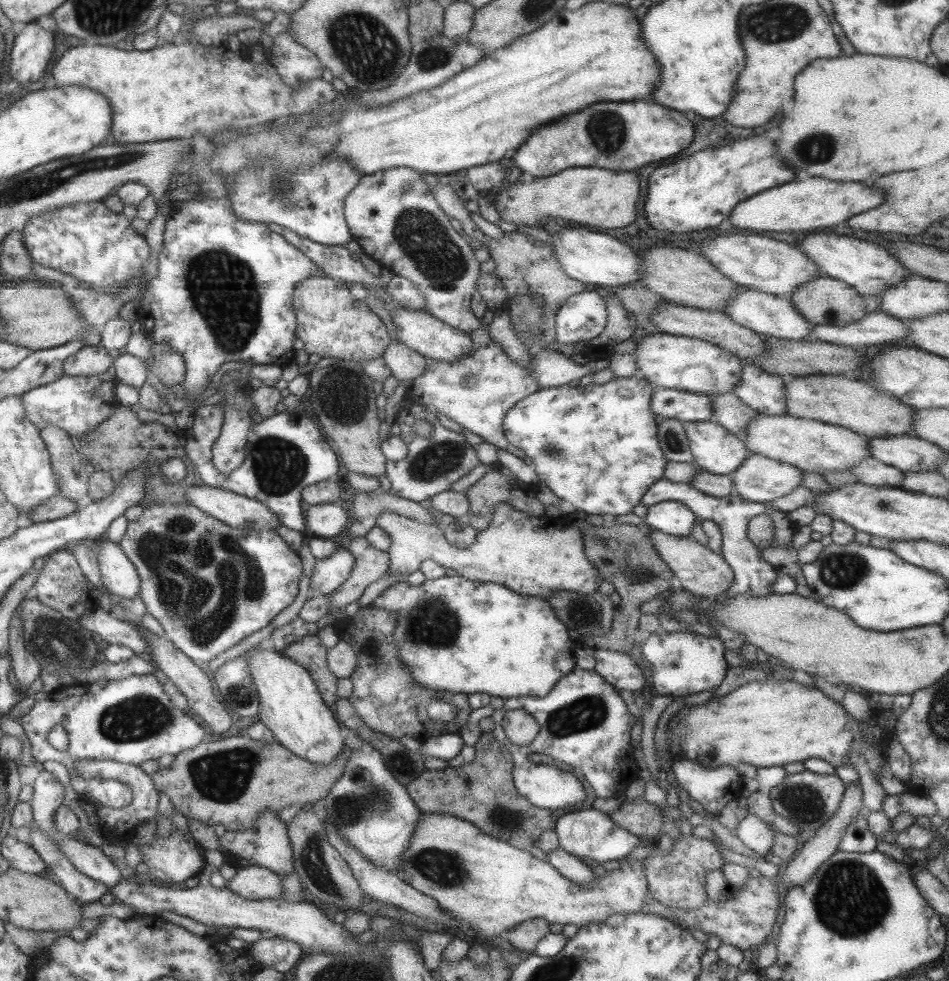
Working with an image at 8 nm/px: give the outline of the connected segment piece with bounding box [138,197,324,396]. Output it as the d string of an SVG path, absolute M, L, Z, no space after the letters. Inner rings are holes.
M228 197L223 198L205 198L200 200L195 198L188 202L174 201L172 211L166 216L164 229L163 249L158 259L158 274L152 278L146 289L142 301L138 306L138 320L143 324L143 330L155 341L164 344L170 344L176 352L180 352L186 360L186 378L182 382L182 388L185 389L186 396L198 396L202 394L202 390L206 390L210 386L210 381L214 374L218 372L218 368L224 362L248 361L255 364L288 364L294 360L296 350L294 349L294 340L296 337L296 314L294 314L294 289L298 287L298 283L310 278L314 275L324 275L324 270L318 268L316 262L312 262L304 252L298 250L293 244L290 244L279 232L277 228L271 228L266 223L255 223L240 219L234 211Z

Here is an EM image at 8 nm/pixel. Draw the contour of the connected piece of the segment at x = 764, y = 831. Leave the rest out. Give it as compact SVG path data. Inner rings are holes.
M748 814L742 819L742 823L738 823L735 835L741 840L741 844L745 844L750 850L766 855L774 845L776 830L760 817Z

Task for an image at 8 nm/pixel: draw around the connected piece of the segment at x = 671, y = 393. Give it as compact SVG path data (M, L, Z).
M663 389L652 395L651 408L662 418L676 418L682 422L710 421L713 420L714 398L710 394Z

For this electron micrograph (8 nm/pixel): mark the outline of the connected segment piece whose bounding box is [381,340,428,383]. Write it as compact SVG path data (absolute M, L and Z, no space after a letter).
M394 340L386 347L381 357L386 360L392 375L406 383L422 375L428 365L428 358L408 348L404 343L396 343Z

